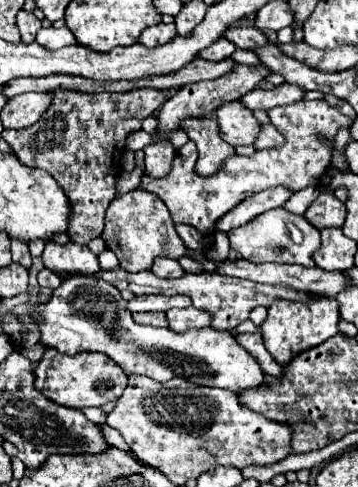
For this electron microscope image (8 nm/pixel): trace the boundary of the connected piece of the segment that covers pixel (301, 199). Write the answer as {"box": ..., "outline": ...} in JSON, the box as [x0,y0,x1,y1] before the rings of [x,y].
{"box":[283,186,320,215],"outline":[[[309,186],[297,193],[283,205],[291,213],[303,215],[312,202],[318,197],[320,190],[318,187]]]}

